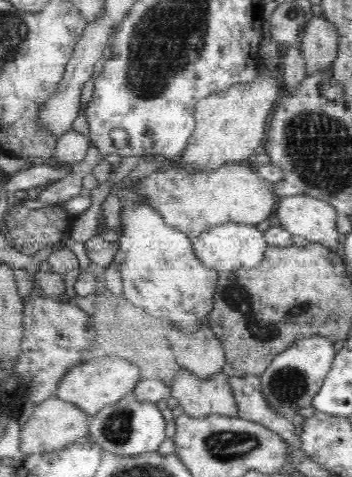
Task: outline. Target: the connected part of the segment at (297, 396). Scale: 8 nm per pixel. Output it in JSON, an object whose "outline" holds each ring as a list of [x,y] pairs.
{"outline":[[[323,336],[301,338],[279,355],[273,356],[269,367],[260,375],[261,391],[275,412],[292,421],[296,412],[312,405],[315,394],[321,389],[324,379],[335,359],[334,342]]]}

